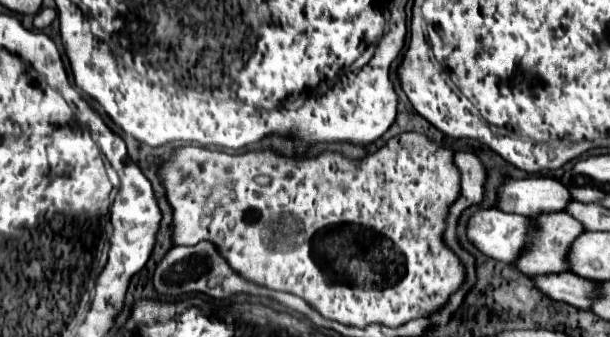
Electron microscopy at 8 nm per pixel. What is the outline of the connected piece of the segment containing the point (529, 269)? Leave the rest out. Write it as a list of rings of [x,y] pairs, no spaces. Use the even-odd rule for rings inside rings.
[[[568,213],[540,215],[538,223],[542,223],[542,231],[538,231],[538,243],[534,243],[534,251],[530,251],[530,255],[522,255],[522,259],[518,259],[514,265],[530,277],[570,271],[570,249],[574,239],[586,231],[584,225]]]

